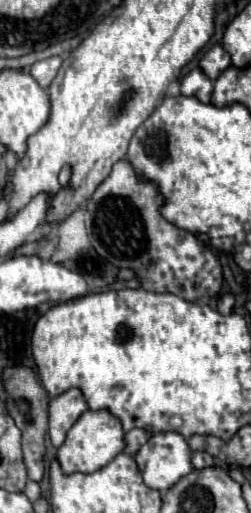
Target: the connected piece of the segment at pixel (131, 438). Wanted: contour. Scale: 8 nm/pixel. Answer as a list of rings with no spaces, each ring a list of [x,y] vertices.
[[[132,428],[126,432],[126,454],[136,454],[136,450],[150,438],[152,434],[142,428]]]

